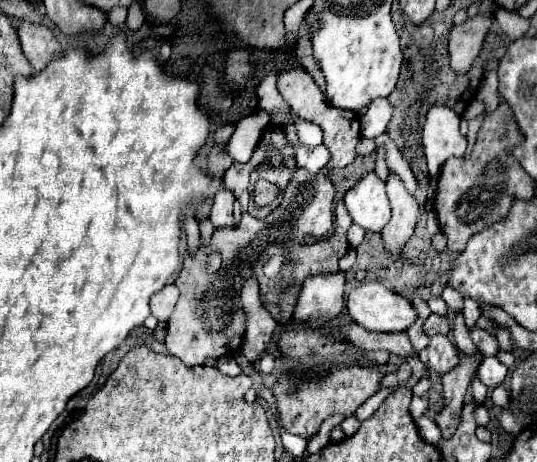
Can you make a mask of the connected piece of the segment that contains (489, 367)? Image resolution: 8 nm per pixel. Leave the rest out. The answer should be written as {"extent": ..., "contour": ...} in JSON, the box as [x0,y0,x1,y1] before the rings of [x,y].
{"extent":[477,356,507,390],"contour":[[[487,356],[487,358],[483,358],[477,374],[483,380],[483,384],[493,390],[495,386],[499,386],[503,382],[503,378],[507,374],[507,366],[501,364],[497,356]]]}

